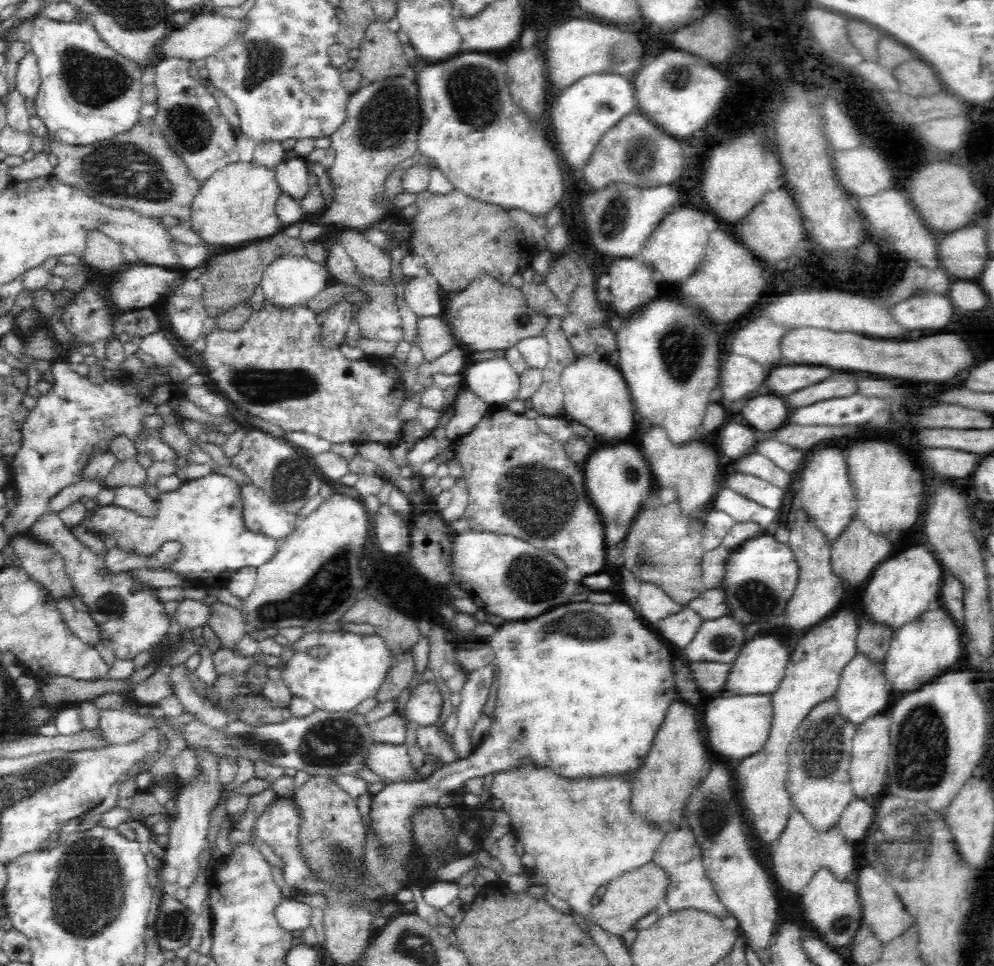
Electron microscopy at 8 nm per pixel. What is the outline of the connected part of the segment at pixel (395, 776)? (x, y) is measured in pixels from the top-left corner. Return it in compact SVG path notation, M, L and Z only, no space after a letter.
M372 743L364 756L364 767L386 782L413 781L418 769L411 764L405 744Z

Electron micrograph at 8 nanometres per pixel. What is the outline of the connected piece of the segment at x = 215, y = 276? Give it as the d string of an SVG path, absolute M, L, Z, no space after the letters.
M281 231L267 239L245 244L241 246L240 250L210 256L201 266L204 268L204 274L199 279L202 294L196 300L202 305L208 316L218 316L220 312L228 310L240 302L250 302L254 291L261 283L266 266L284 254L306 256L305 244L300 239L290 238Z

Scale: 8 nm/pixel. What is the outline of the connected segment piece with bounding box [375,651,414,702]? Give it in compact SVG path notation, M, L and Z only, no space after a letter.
M411 651L397 654L376 694L377 702L396 700L402 690L409 686L412 676L414 676L414 659Z

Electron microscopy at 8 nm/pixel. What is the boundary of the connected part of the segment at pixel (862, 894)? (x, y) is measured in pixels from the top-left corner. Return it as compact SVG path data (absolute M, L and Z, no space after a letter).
M873 866L860 868L858 880L856 880L856 890L861 904L861 925L868 927L879 941L886 943L908 930L915 922L914 918L904 908L900 897L896 896L896 892L882 878L880 872Z

